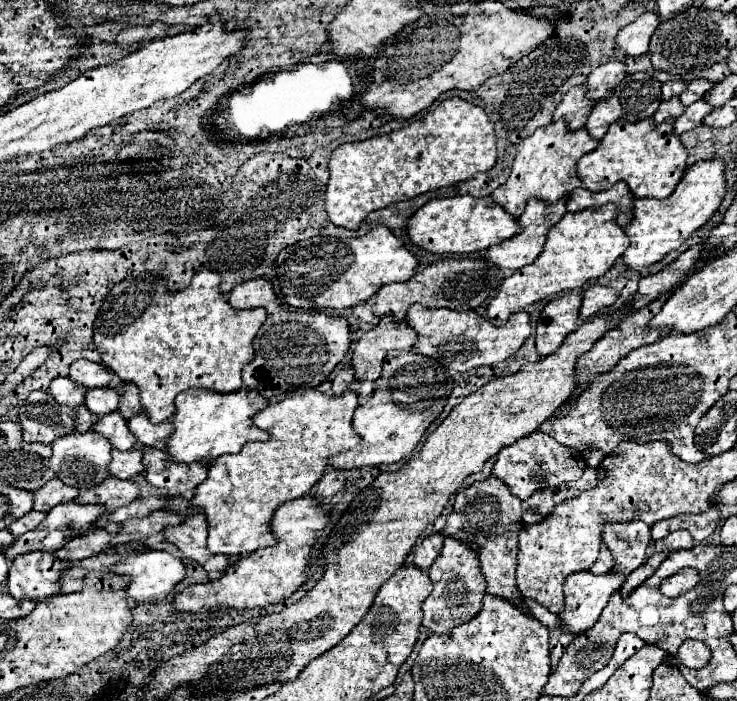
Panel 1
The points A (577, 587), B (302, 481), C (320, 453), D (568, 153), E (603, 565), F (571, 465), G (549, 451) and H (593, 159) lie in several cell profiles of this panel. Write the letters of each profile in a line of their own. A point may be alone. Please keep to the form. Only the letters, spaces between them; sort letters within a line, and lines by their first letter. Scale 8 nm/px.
A
B C
D
E
F G
H

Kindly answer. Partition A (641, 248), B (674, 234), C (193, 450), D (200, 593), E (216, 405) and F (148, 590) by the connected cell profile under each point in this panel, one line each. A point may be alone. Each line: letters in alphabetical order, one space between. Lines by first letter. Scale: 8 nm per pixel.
A B
C E
D
F

